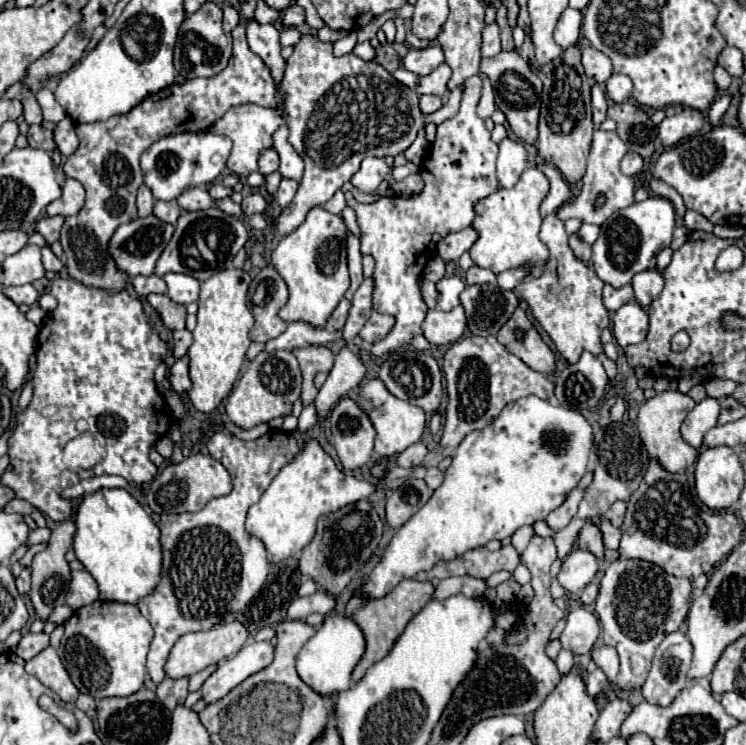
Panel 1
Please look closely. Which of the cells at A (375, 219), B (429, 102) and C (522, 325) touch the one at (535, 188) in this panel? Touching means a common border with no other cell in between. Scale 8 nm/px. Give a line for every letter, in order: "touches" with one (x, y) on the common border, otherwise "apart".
A: touches (481, 199)
B: apart
C: apart

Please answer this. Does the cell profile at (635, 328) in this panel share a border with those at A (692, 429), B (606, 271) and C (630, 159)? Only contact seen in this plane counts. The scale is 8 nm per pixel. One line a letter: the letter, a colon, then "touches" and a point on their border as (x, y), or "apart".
A: apart
B: apart
C: apart

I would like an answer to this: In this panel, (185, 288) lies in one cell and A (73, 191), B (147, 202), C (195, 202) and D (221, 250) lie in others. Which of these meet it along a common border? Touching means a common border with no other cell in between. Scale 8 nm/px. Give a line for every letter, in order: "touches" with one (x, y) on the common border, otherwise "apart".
A: apart
B: apart
C: apart
D: touches (183, 273)

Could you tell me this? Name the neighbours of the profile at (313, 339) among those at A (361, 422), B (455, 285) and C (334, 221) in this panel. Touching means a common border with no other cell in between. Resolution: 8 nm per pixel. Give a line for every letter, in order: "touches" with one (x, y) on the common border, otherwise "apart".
A: apart
B: apart
C: touches (307, 324)

